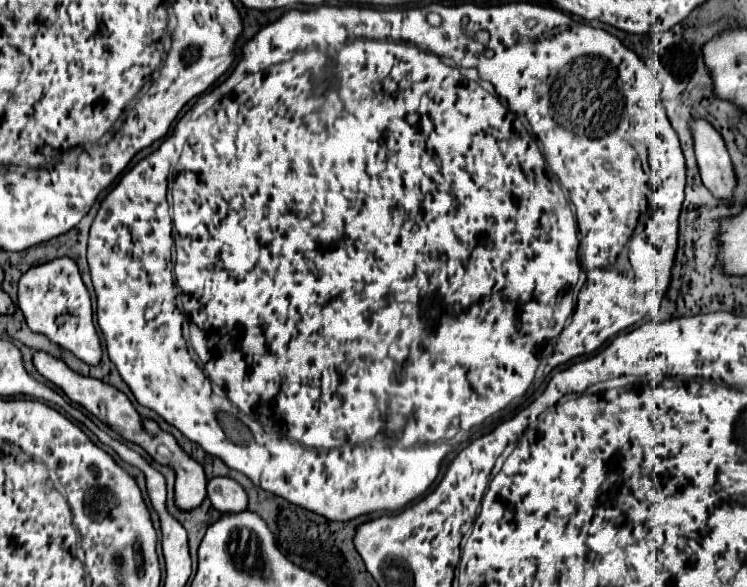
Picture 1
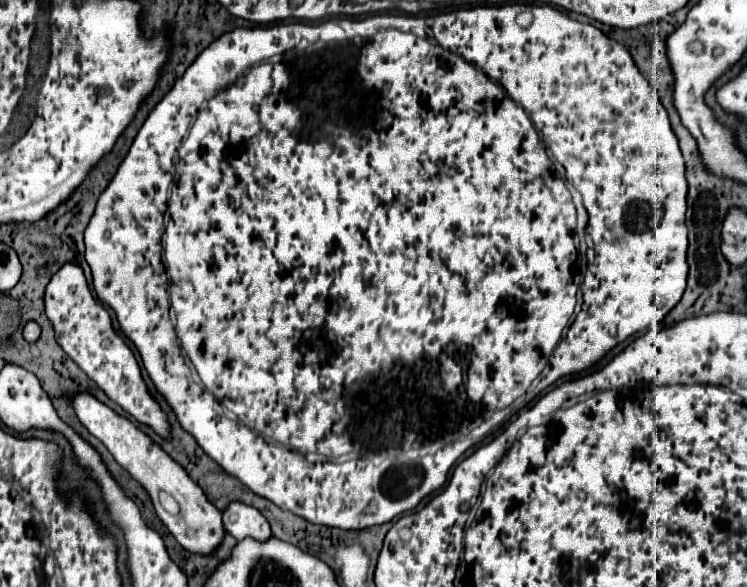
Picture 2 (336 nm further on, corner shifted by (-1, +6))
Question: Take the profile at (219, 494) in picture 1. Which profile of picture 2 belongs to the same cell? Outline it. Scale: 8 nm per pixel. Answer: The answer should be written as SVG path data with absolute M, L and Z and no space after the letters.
M229 502L227 510L223 512L223 526L235 540L243 540L245 536L265 540L271 536L265 516L255 506L243 502Z

